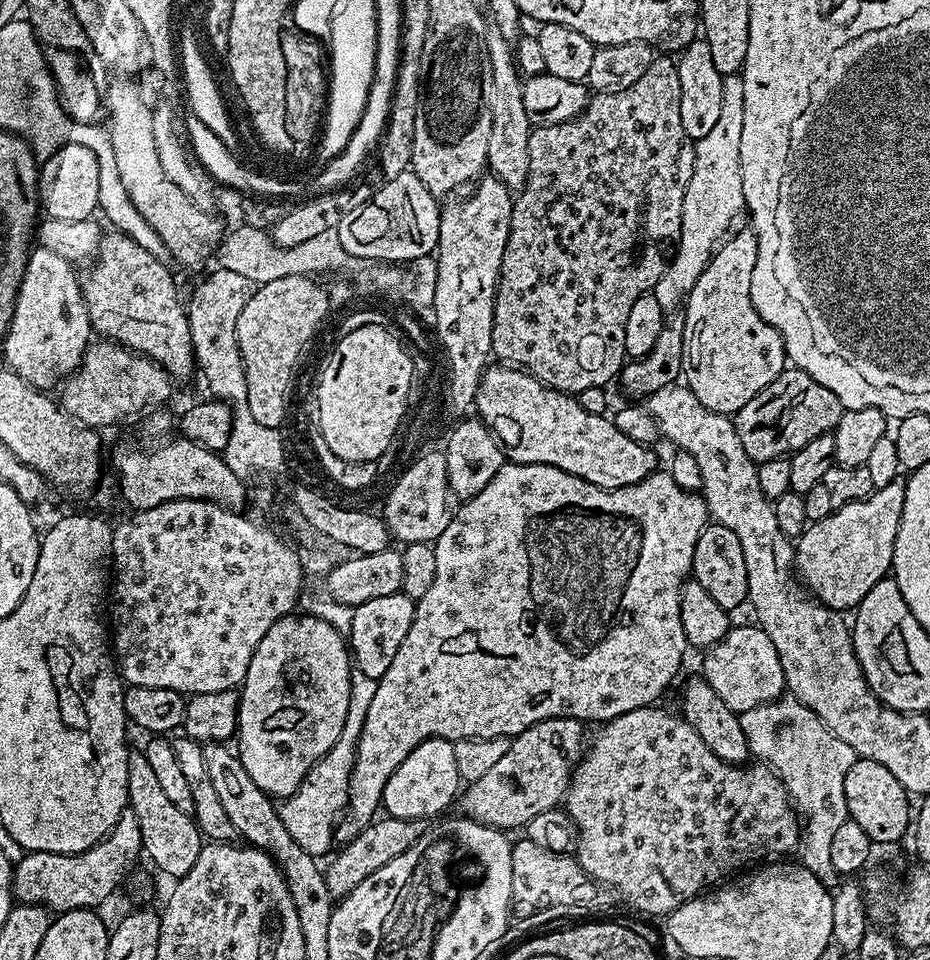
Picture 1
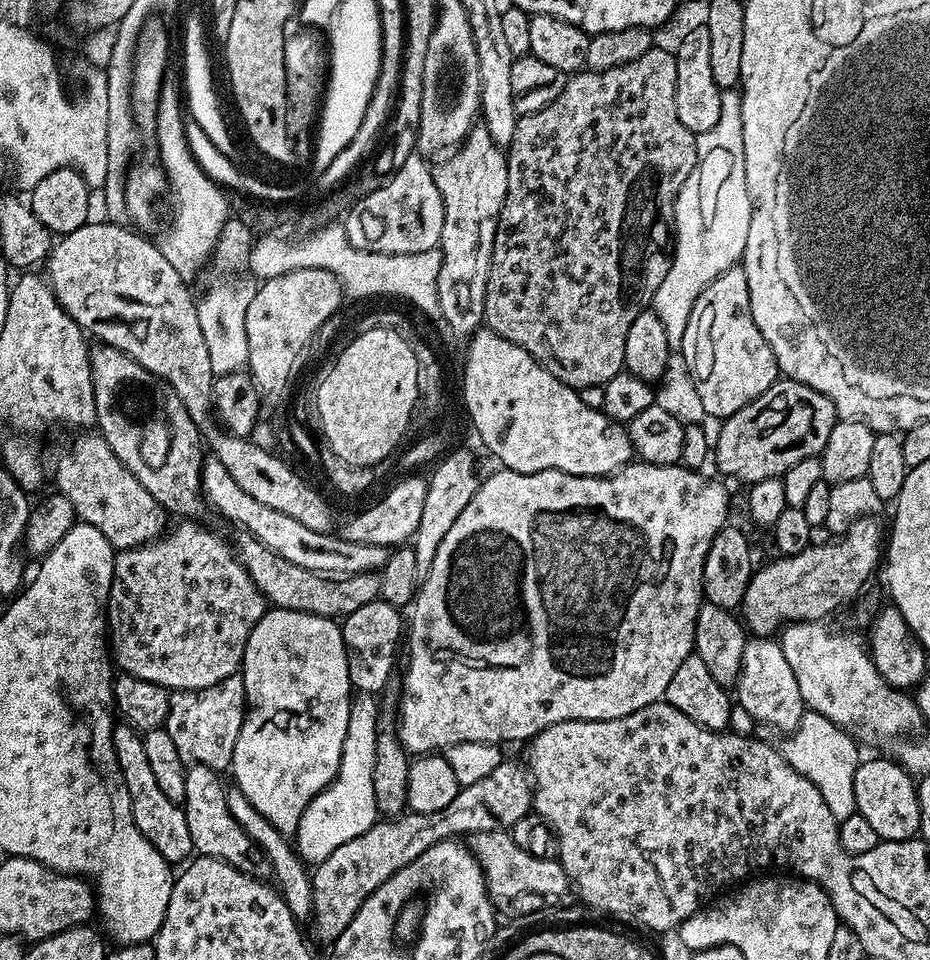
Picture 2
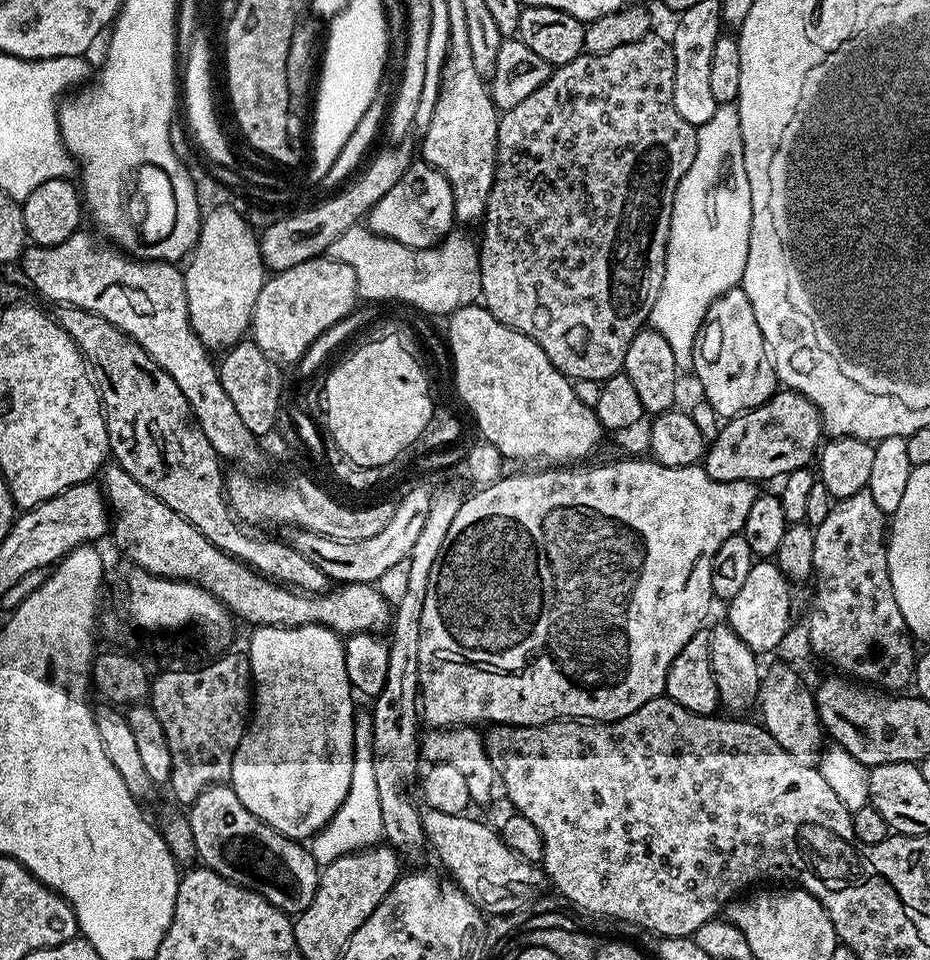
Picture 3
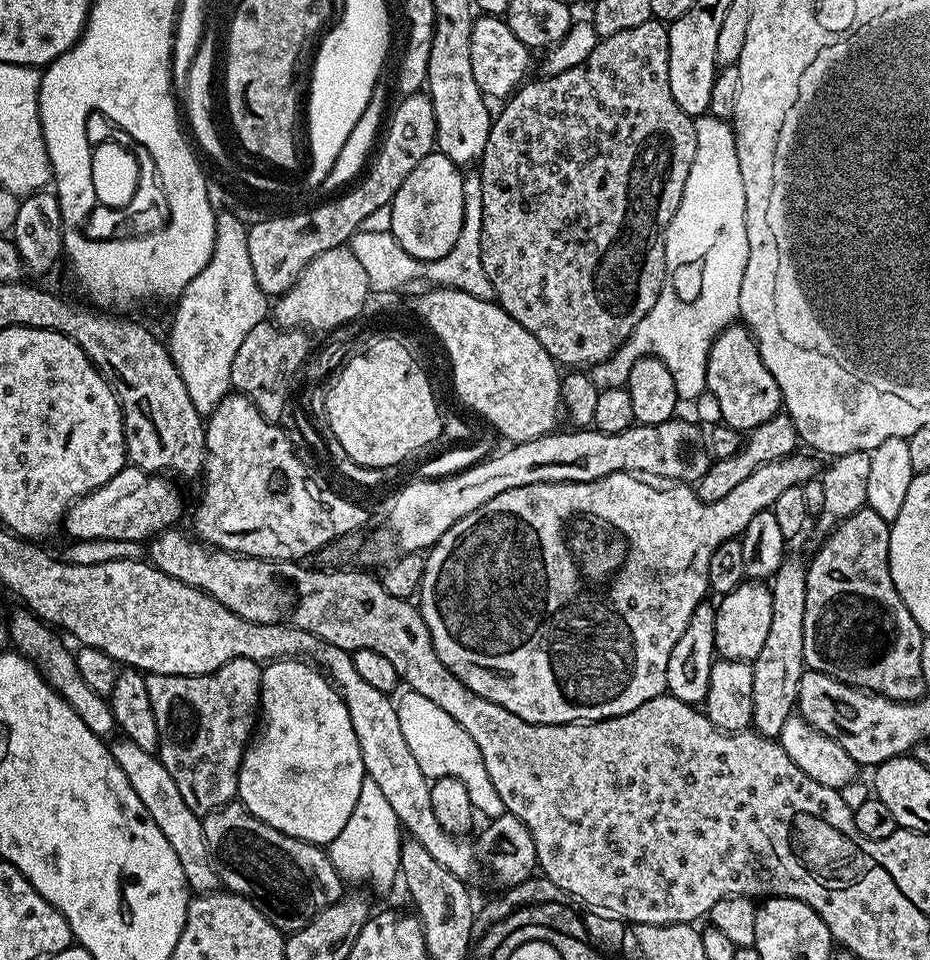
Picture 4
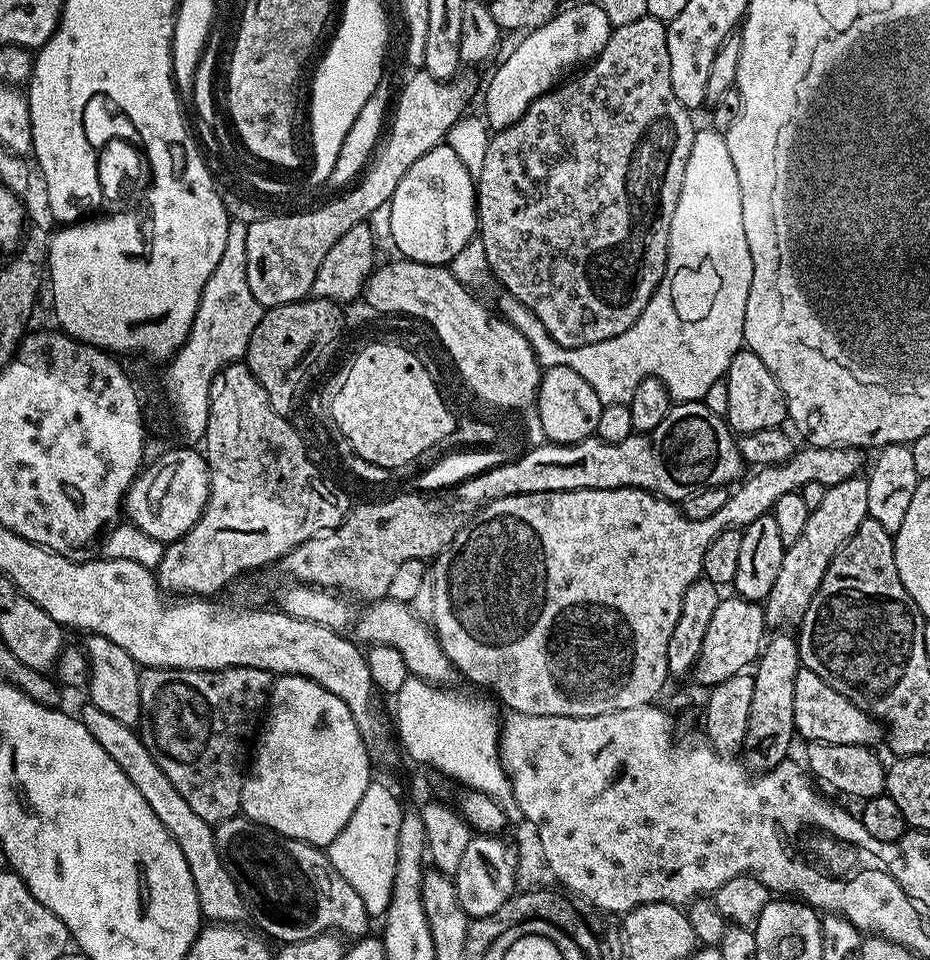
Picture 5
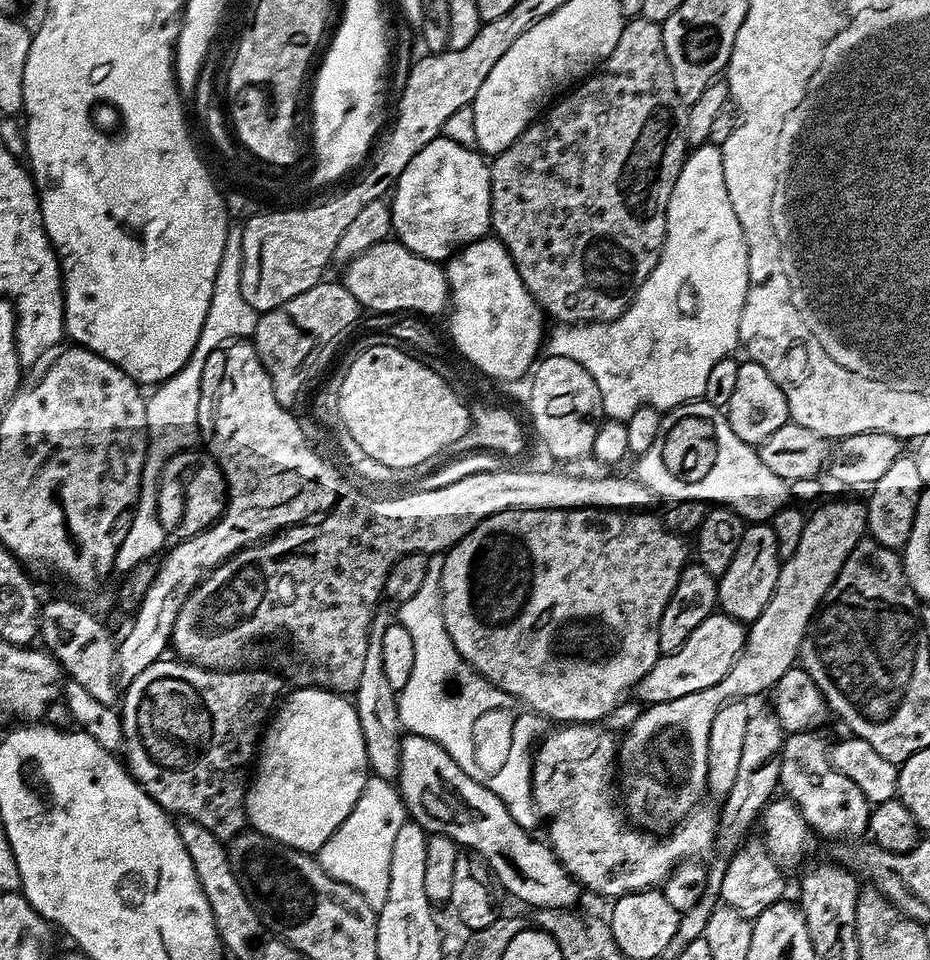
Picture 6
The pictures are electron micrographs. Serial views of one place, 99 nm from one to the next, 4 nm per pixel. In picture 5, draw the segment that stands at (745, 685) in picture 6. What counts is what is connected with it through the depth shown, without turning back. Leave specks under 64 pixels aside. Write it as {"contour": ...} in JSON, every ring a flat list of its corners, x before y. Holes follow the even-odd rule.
{"contour":[[858,474,854,478,846,478,844,482,838,482,826,490,822,498,822,506,809,511,806,526,798,542,784,549,782,570,778,570,778,578,774,578,774,586,767,600,762,604,765,625,799,625,834,554,847,544,854,530,858,530,858,526,862,526,862,522,866,519,869,519,868,482,863,475]]}

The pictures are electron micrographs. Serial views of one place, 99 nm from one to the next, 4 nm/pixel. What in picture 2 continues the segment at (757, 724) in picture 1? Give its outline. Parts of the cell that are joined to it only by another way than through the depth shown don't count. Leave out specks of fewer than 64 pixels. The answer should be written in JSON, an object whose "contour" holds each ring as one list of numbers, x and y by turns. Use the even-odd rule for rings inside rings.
{"contour":[[808,710,805,711,802,722,790,734,783,737,784,744,779,745,780,752,826,798,826,806,830,806,830,814,834,814,837,822,850,818,856,811,854,802,854,774,862,763,861,749,857,741,843,728,838,727,830,718]]}

